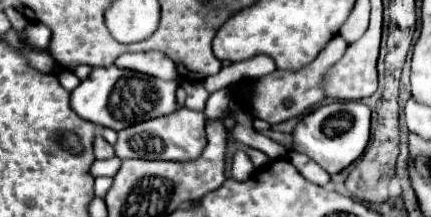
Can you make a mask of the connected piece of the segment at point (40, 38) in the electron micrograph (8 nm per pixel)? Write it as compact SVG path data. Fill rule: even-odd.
M29 23L25 27L25 33L27 33L27 37L29 37L29 41L33 45L37 45L41 49L47 49L47 45L51 41L51 31L45 25L41 25L41 23Z

